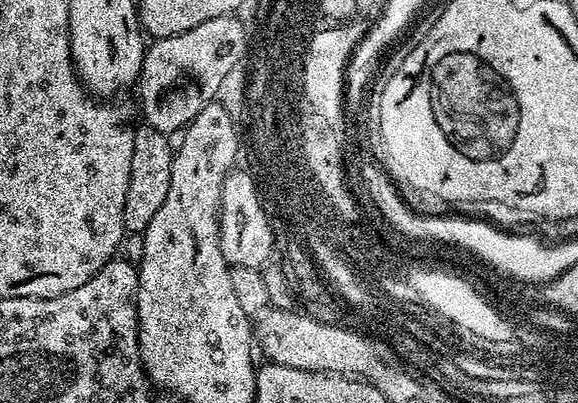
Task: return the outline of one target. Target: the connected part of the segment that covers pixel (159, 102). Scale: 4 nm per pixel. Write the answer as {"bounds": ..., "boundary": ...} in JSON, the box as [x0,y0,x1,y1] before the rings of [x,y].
{"bounds":[136,16,248,134],"boundary":[[[217,16],[207,20],[199,20],[194,28],[184,28],[180,34],[175,36],[164,36],[155,39],[149,45],[144,54],[142,69],[138,75],[136,91],[142,95],[142,112],[145,123],[152,125],[156,130],[167,134],[178,134],[185,129],[186,125],[192,123],[196,114],[204,110],[202,102],[208,100],[211,93],[218,86],[230,65],[235,65],[239,53],[248,52],[248,28],[240,28],[233,22],[233,16]]]}

